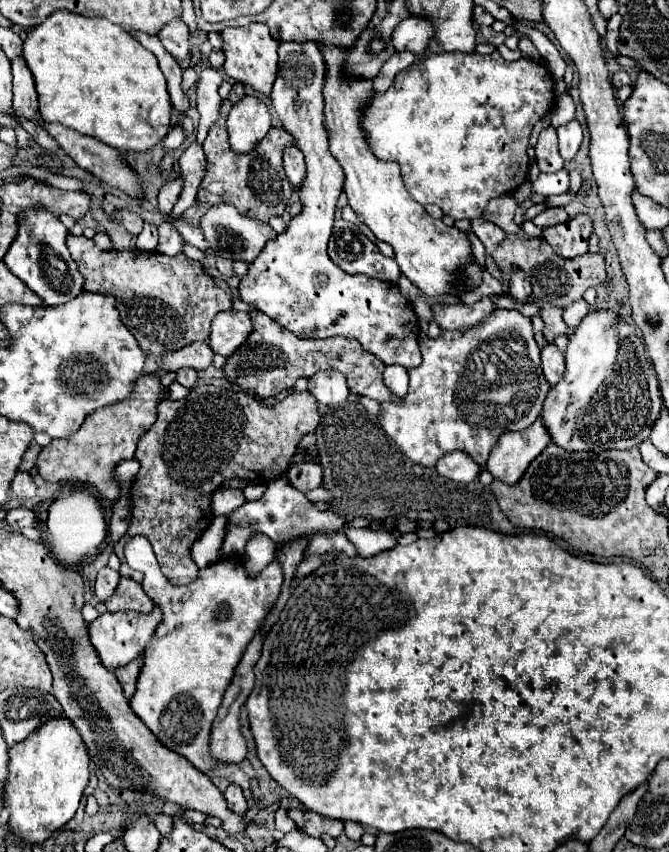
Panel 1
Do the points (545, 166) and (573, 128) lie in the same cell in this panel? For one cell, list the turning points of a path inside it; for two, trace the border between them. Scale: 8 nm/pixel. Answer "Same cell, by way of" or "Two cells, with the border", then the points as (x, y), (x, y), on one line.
Two cells, with the border (556, 128), (557, 138), (559, 141), (559, 154), (562, 156), (562, 159), (565, 161), (566, 164)

